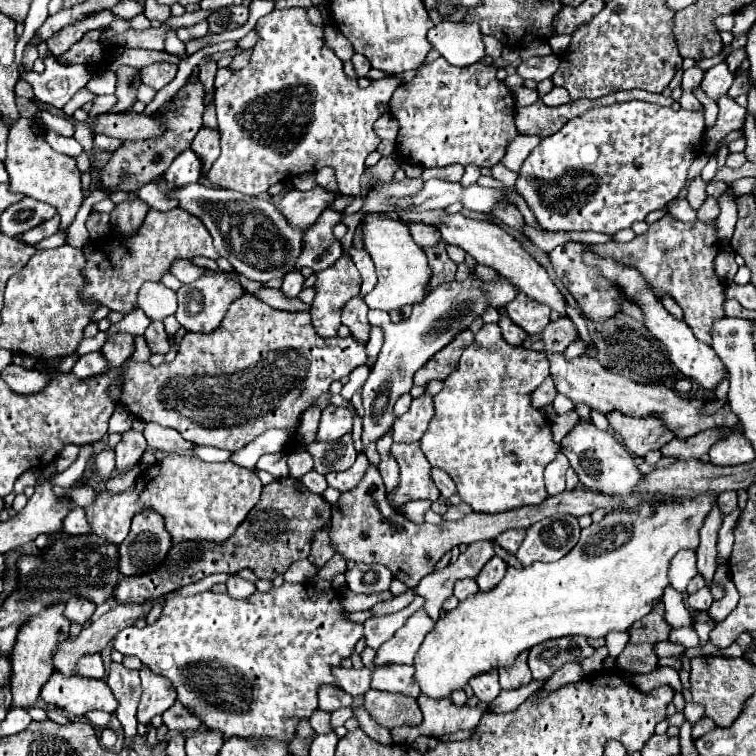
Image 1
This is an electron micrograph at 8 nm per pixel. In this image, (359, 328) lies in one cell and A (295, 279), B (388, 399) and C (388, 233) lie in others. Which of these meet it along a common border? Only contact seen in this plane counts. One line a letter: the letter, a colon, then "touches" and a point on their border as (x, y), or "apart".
A: apart
B: touches (367, 318)
C: touches (366, 304)

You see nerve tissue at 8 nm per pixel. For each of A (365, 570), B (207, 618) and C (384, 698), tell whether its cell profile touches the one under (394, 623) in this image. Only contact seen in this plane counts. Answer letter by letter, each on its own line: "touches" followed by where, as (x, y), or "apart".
A: apart
B: touches (363, 630)
C: apart

